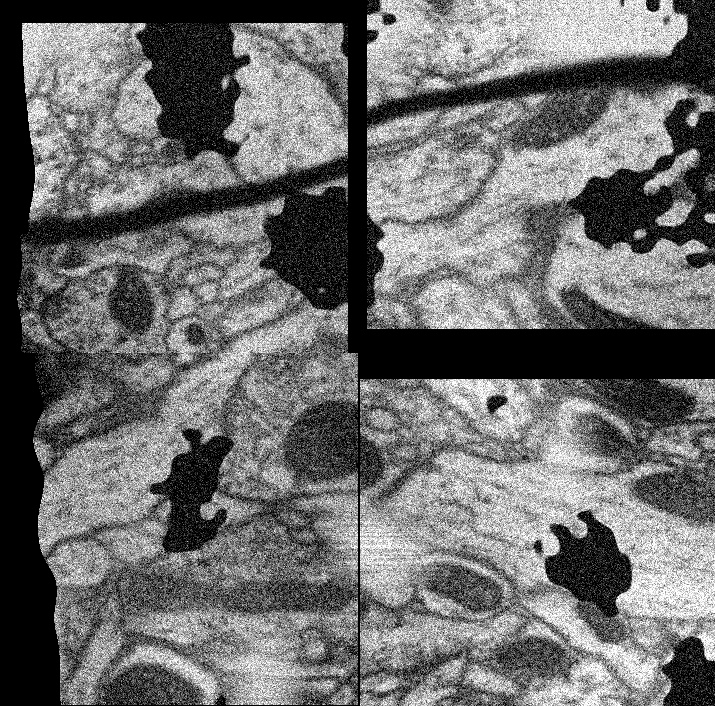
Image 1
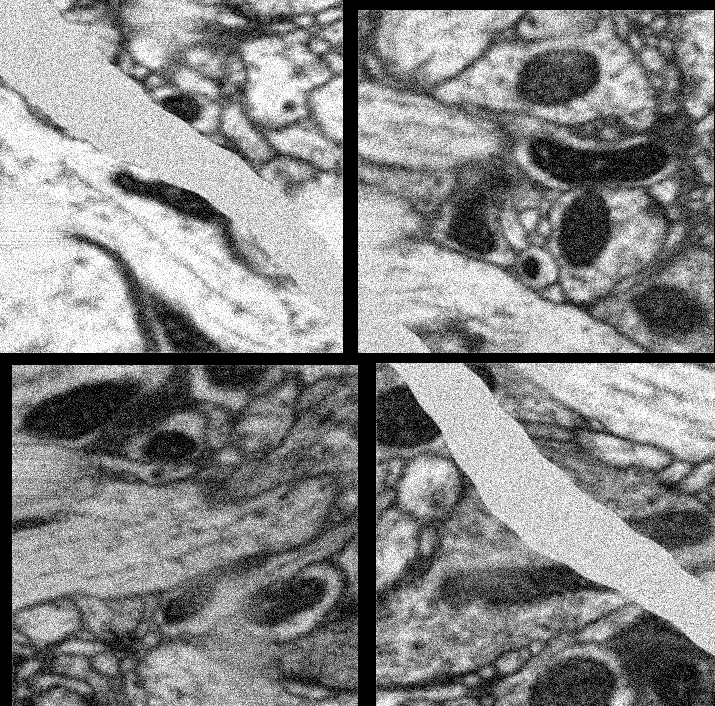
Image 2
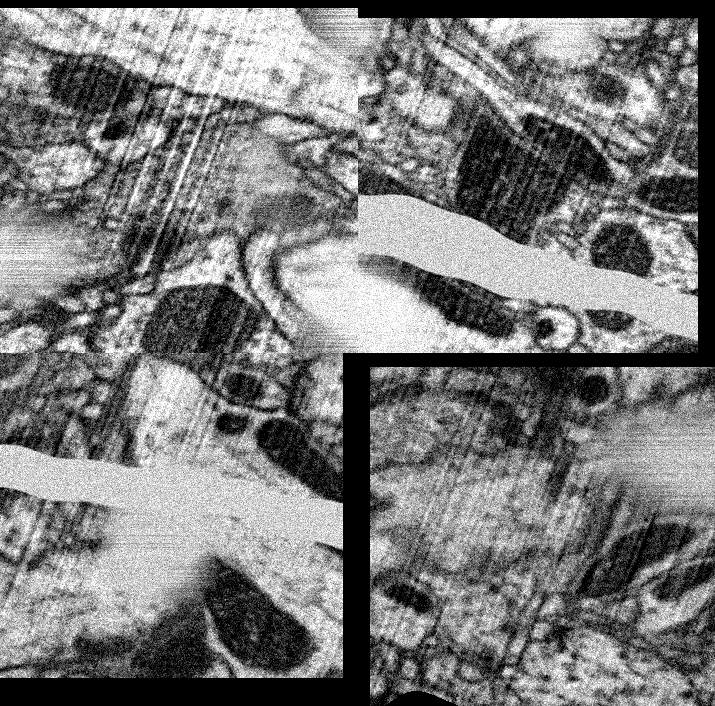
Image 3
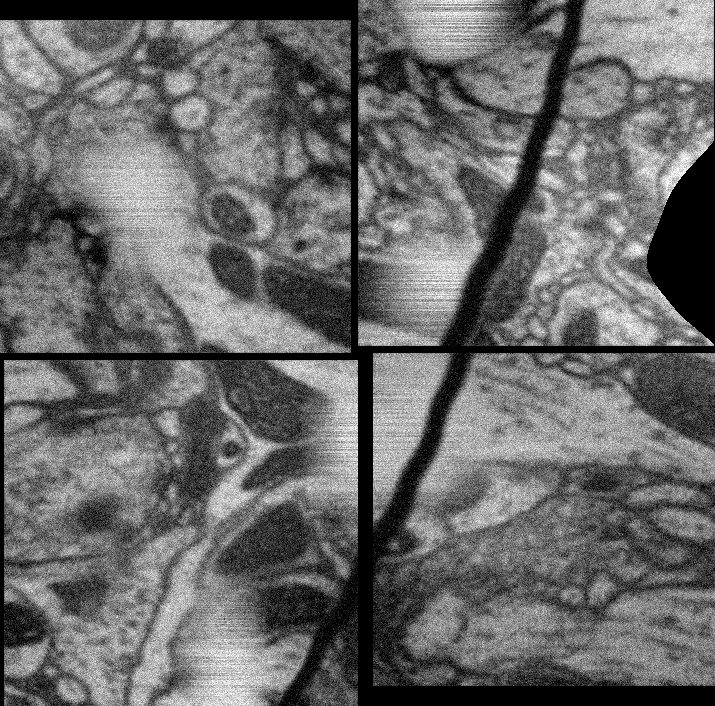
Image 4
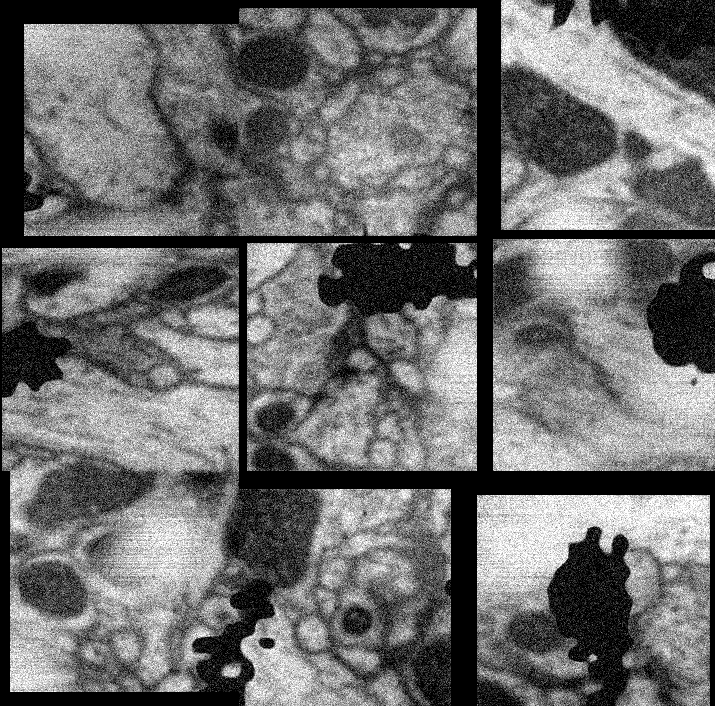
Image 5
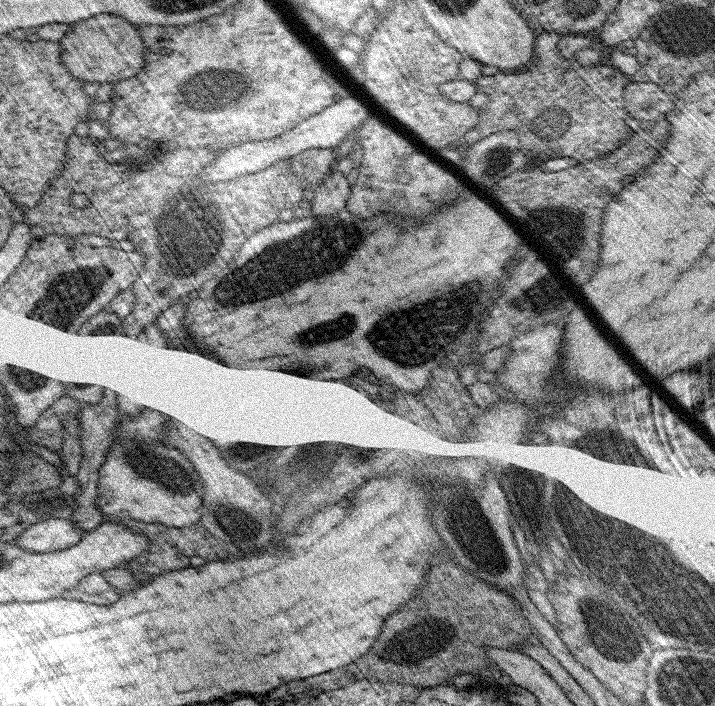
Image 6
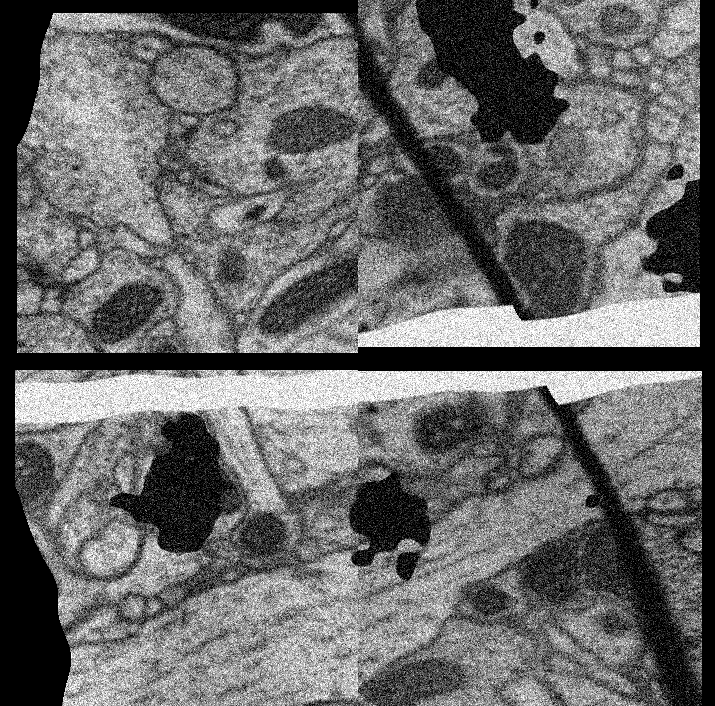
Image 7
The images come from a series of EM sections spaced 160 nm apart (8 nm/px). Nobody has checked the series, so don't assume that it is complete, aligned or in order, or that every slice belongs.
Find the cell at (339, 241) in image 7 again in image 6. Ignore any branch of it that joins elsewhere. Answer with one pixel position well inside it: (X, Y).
(332, 193)

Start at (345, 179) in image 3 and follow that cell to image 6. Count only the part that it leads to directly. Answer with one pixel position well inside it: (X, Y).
(52, 534)

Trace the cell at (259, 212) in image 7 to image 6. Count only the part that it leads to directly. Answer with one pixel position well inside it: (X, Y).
(330, 128)

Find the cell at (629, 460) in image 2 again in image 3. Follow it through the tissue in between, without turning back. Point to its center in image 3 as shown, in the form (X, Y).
(288, 130)

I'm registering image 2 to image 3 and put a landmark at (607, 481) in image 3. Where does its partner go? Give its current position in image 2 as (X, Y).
(202, 512)

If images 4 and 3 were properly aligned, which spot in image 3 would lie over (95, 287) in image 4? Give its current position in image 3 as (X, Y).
(78, 516)

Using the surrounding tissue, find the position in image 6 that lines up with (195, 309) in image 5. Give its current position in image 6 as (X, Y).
(55, 533)

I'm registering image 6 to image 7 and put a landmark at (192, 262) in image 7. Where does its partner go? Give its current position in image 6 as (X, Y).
(135, 237)

